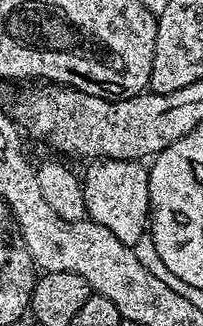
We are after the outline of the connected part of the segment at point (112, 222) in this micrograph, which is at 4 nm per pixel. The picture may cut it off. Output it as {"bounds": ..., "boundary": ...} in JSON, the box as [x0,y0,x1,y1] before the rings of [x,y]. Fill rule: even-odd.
{"bounds":[82,159,150,247],"boundary":[[[96,159],[85,173],[82,173],[84,187],[84,208],[87,216],[96,221],[110,235],[133,247],[150,229],[150,191],[148,190],[148,169],[139,160]]]}

